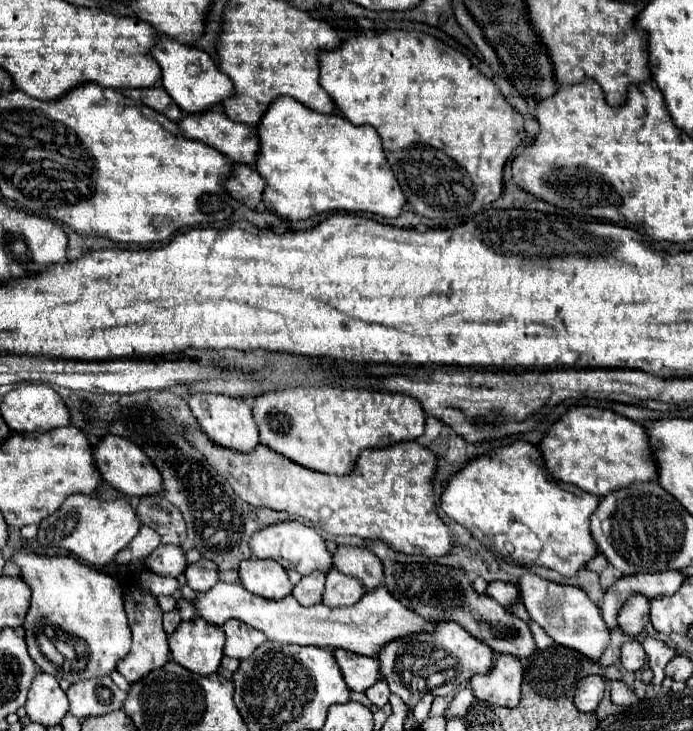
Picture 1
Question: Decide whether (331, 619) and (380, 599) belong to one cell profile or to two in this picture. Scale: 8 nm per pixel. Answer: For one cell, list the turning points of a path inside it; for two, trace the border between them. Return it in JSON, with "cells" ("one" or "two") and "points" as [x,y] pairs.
{"cells":"one","points":[[344,614]]}

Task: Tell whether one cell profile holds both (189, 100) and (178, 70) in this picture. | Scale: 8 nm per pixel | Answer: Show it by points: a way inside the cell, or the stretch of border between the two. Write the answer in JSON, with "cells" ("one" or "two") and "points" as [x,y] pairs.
{"cells":"one","points":[[180,93]]}

